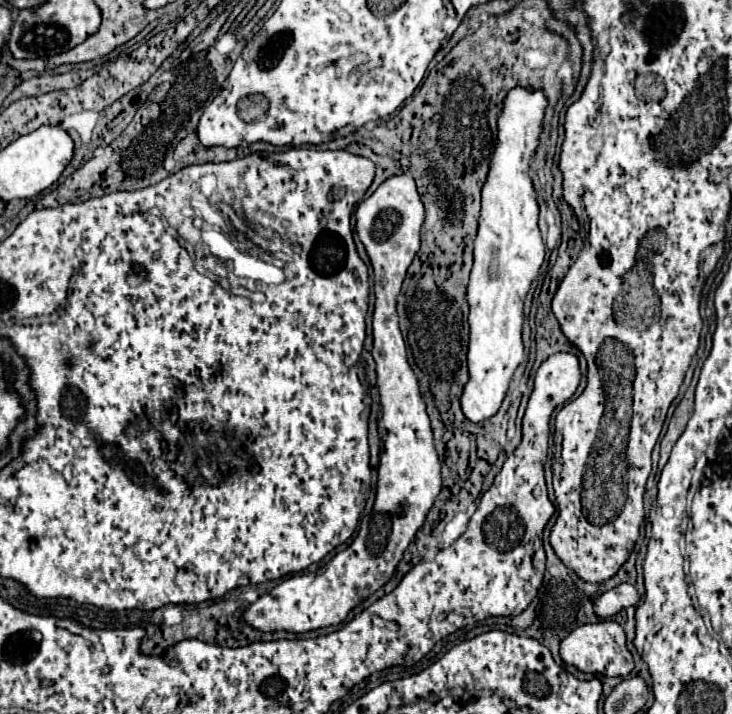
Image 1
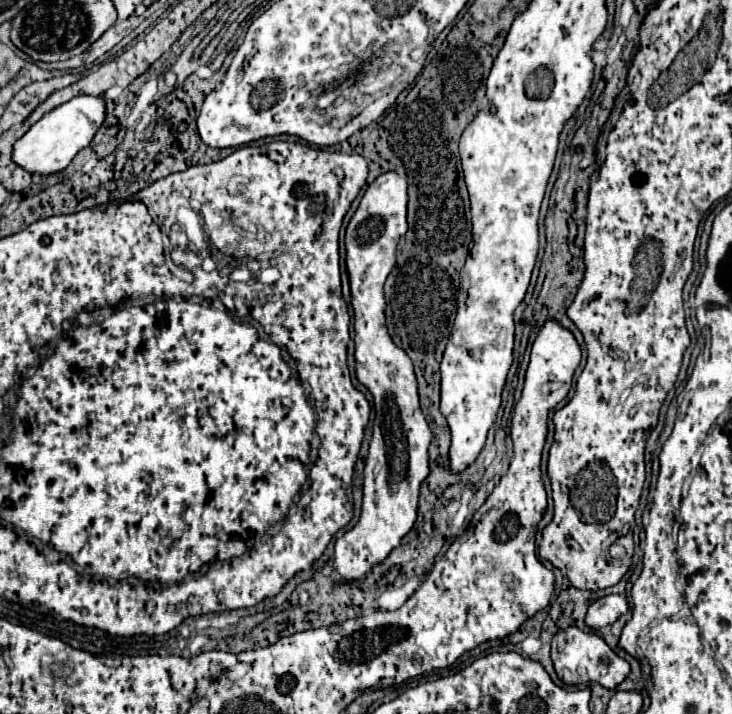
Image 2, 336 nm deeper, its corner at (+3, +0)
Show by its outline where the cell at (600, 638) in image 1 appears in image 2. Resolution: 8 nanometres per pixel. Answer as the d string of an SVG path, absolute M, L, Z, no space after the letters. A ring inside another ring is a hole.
M567 627L555 633L551 641L551 659L559 679L567 685L597 681L607 689L615 689L629 675L629 663L615 655L603 637L597 633L585 633L577 627Z

